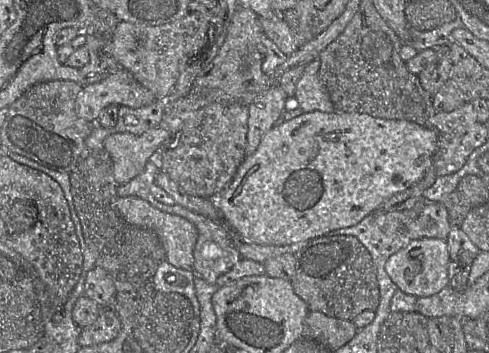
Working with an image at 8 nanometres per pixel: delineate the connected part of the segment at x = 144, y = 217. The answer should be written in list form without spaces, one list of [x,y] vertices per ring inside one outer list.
[[[137,196],[118,197],[116,210],[128,223],[155,232],[165,250],[165,260],[170,264],[177,268],[193,271],[193,250],[198,238],[198,231],[192,222],[181,216],[161,211]]]

